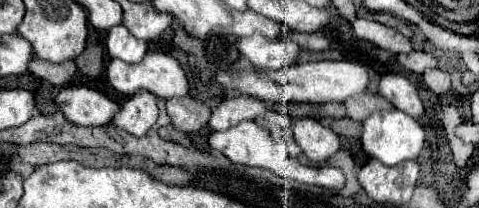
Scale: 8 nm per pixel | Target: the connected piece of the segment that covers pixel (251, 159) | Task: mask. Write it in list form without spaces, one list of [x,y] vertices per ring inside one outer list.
[[[242,121],[234,127],[230,127],[228,131],[214,131],[214,133],[210,133],[208,143],[210,143],[212,149],[220,151],[224,157],[228,157],[236,165],[270,169],[270,171],[274,171],[282,177],[288,177],[288,179],[294,179],[294,181],[300,181],[300,183],[308,183],[308,185],[336,189],[336,191],[340,191],[346,185],[346,177],[344,177],[342,169],[338,169],[338,167],[328,167],[328,165],[308,167],[308,165],[300,165],[296,159],[290,159],[286,153],[278,153],[278,149],[274,147],[274,139],[272,139],[270,131],[258,127],[254,121]]]

